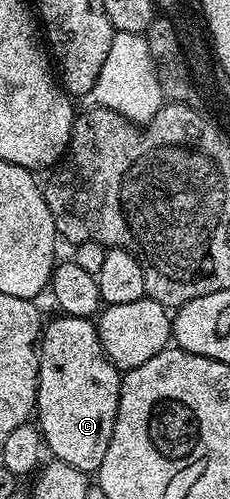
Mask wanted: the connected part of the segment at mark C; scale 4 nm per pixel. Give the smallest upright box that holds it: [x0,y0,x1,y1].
[36,317,122,472]

